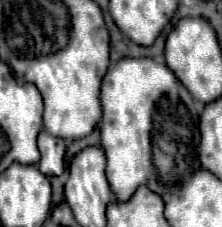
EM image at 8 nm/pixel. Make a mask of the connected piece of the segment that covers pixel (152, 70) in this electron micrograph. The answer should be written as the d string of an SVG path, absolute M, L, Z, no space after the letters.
M121 58L109 66L101 84L101 148L107 156L107 180L117 200L127 202L145 184L155 192L155 170L151 162L151 122L155 100L183 86L169 66L153 58Z

